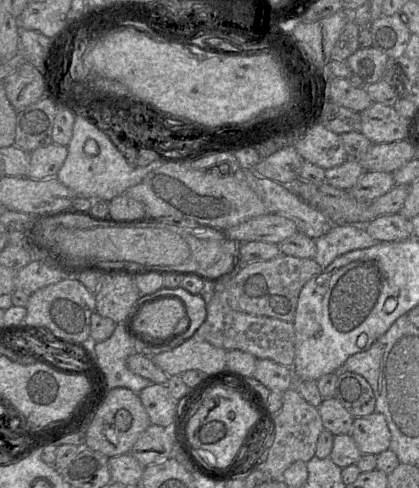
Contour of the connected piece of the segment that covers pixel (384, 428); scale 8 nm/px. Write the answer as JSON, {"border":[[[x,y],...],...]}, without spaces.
{"border":[[[379,412],[355,418],[350,435],[363,454],[378,455],[389,449],[391,443],[386,418]]]}

